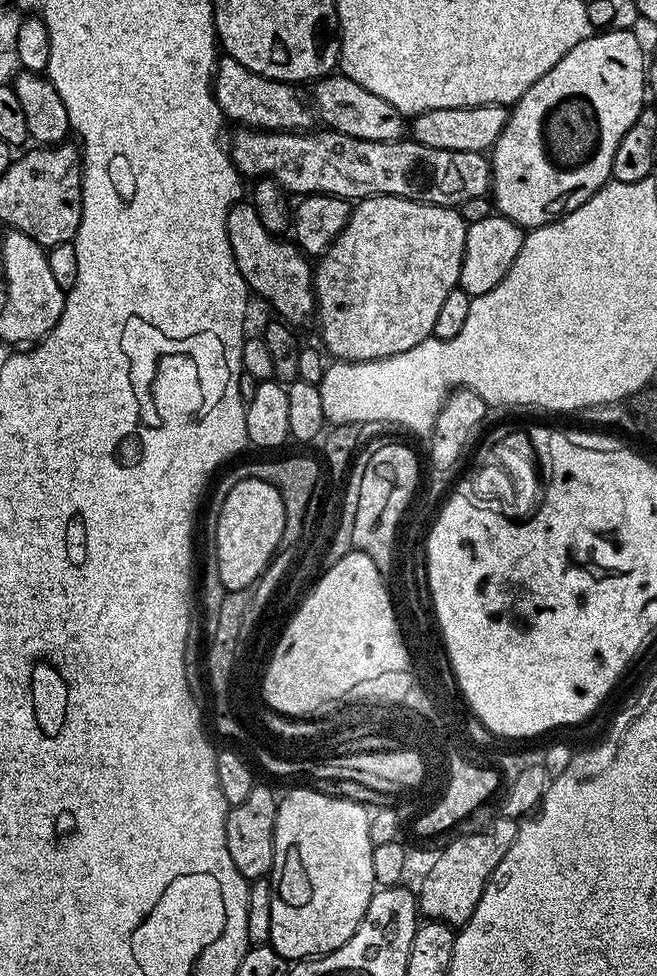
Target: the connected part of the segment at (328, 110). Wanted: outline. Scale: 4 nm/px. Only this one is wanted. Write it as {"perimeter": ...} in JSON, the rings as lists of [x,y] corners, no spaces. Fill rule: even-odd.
{"perimeter":[[[329,74],[315,81],[312,100],[316,103],[316,112],[325,120],[327,127],[333,132],[341,132],[354,138],[362,138],[370,142],[386,142],[399,140],[405,135],[406,120],[402,113],[386,98],[378,98],[378,94],[370,94],[358,82],[354,82],[343,74]]]}

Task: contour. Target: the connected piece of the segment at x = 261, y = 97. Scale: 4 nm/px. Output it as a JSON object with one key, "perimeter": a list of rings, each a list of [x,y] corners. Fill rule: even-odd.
{"perimeter":[[[224,54],[219,57],[218,67],[214,73],[214,95],[216,105],[225,117],[237,120],[240,126],[252,130],[270,132],[290,132],[305,127],[308,112],[302,101],[296,97],[291,83],[282,80],[271,80],[262,74],[254,74],[254,70],[246,70],[242,62],[233,56]]]}

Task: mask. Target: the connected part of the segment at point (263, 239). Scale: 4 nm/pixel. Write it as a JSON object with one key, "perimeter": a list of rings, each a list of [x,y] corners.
{"perimeter":[[[237,202],[233,204],[226,218],[226,234],[230,238],[230,250],[234,254],[234,262],[238,262],[238,270],[242,278],[248,283],[249,289],[256,292],[273,308],[277,317],[288,322],[304,320],[314,312],[314,268],[306,259],[303,252],[295,243],[288,244],[279,235],[273,234],[262,226],[262,218],[258,218],[255,206],[250,202]]]}

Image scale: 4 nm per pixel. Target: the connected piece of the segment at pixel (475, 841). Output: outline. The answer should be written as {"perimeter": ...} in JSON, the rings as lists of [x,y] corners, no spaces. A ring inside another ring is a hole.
{"perimeter":[[[500,818],[497,824],[489,826],[485,832],[468,832],[457,840],[452,840],[440,852],[440,857],[428,868],[424,881],[418,887],[418,912],[428,920],[441,920],[444,924],[463,926],[474,914],[474,906],[482,898],[484,888],[492,872],[506,858],[516,837],[517,821]]]}

